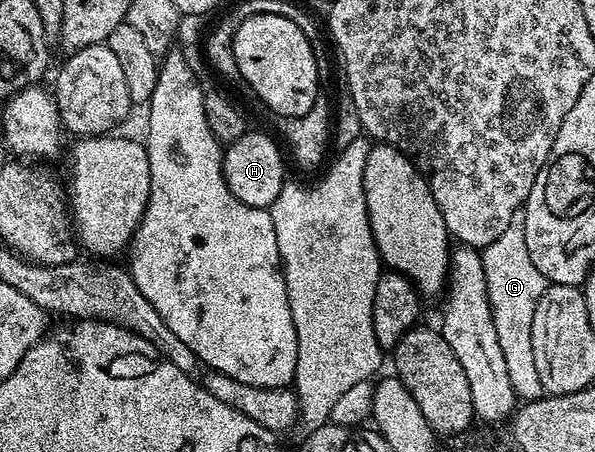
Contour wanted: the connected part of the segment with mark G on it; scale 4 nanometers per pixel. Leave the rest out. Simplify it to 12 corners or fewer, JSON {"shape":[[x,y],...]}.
{"shape":[[522,213],[481,253],[493,328],[520,399],[545,391],[533,312],[549,283]]}

